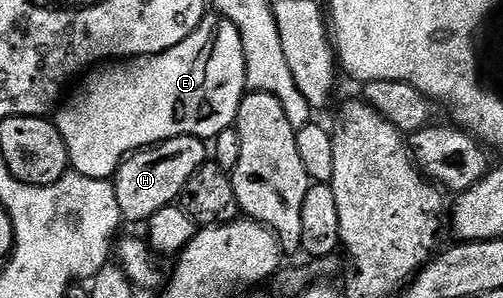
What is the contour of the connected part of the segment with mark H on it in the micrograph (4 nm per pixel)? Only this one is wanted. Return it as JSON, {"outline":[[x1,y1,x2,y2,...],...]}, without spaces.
{"outline":[[183,135,146,147,129,155,115,173,114,182,118,193,118,209,125,220,147,224,158,209,173,206,179,200,186,181,200,172,210,159,210,147,205,140,193,135]]}

